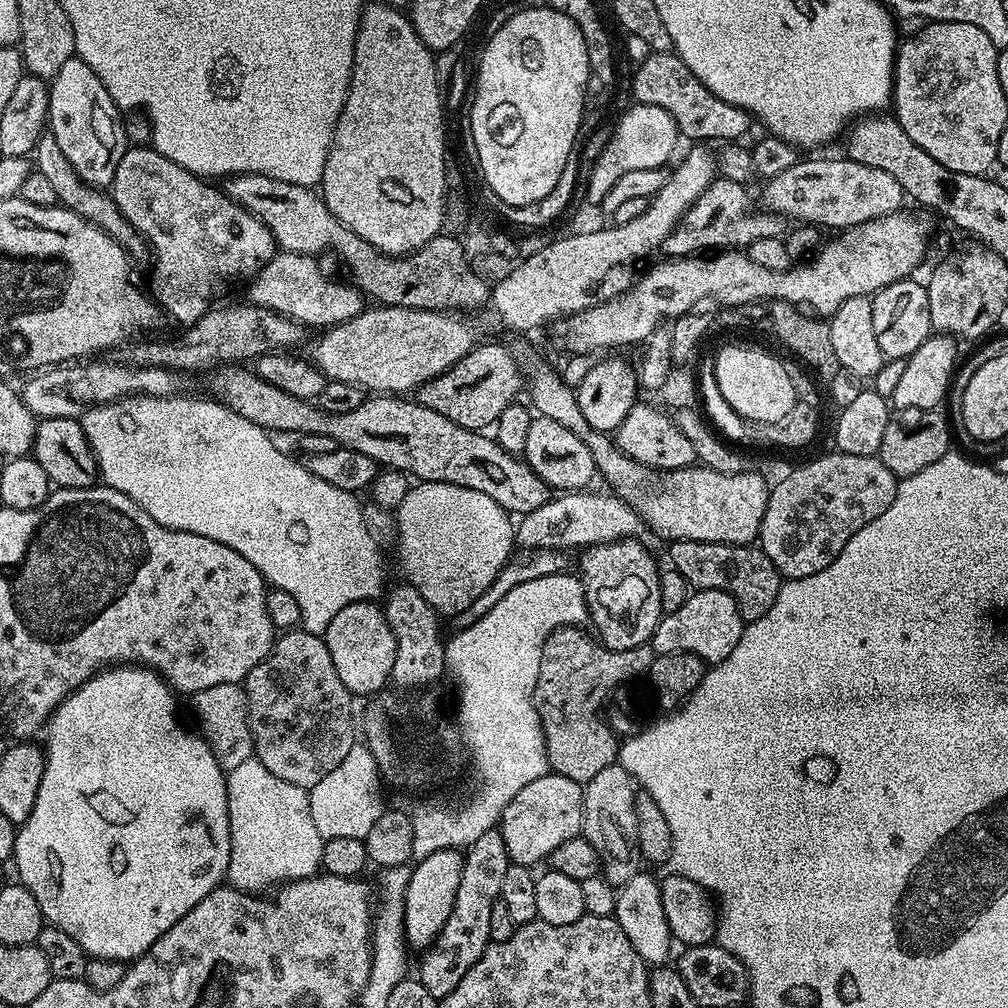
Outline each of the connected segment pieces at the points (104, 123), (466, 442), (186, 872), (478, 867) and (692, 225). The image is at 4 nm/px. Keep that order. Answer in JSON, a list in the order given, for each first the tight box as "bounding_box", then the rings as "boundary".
[{"bounding_box":[47,58,130,190],"boundary":[[[73,58],[63,64],[62,70],[54,74],[48,84],[48,123],[47,131],[54,134],[58,141],[58,150],[66,154],[66,162],[74,168],[78,178],[92,188],[104,190],[122,162],[122,154],[128,151],[130,141],[124,133],[122,113],[117,108],[114,98],[106,94],[102,78],[86,66],[79,58]]]},{"bounding_box":[211,366,550,514],"boundary":[[[220,366],[211,373],[211,395],[234,414],[242,414],[250,422],[269,433],[326,434],[341,448],[358,450],[366,458],[374,458],[378,466],[403,472],[420,482],[466,486],[478,490],[498,502],[509,514],[538,510],[550,499],[550,489],[519,455],[508,452],[491,435],[463,428],[450,418],[442,418],[438,410],[430,410],[412,398],[400,394],[372,394],[347,414],[324,412],[313,401],[294,398],[276,386],[270,386],[255,371],[244,366]]]},{"bounding_box":[12,666,230,962],"boundary":[[[108,666],[97,672],[95,676],[90,677],[81,688],[75,688],[56,708],[46,725],[48,744],[46,743],[44,769],[42,770],[42,782],[38,786],[38,798],[34,802],[34,810],[30,810],[26,822],[19,825],[12,855],[14,865],[16,864],[16,872],[20,875],[17,876],[19,883],[23,884],[26,890],[30,890],[30,894],[34,894],[45,921],[51,927],[66,930],[66,934],[70,934],[70,938],[74,938],[74,942],[78,942],[78,946],[82,946],[82,950],[92,958],[106,958],[107,960],[122,960],[125,962],[137,960],[138,957],[150,950],[150,946],[154,946],[154,942],[158,942],[158,938],[162,938],[162,934],[166,934],[166,930],[170,930],[170,926],[174,926],[174,922],[178,922],[186,914],[190,914],[190,910],[194,910],[194,906],[198,906],[198,902],[202,902],[202,898],[206,898],[206,894],[210,894],[215,888],[221,887],[222,881],[228,875],[228,863],[230,862],[230,814],[228,813],[228,795],[226,794],[228,777],[225,769],[221,768],[218,758],[214,758],[210,746],[204,741],[204,737],[200,735],[199,731],[192,729],[191,732],[180,721],[180,716],[176,713],[176,699],[178,699],[177,693],[169,688],[167,681],[147,666]]]},{"bounding_box":[418,827,509,1000],"boundary":[[[499,827],[486,830],[478,842],[467,849],[462,870],[462,882],[458,882],[458,894],[454,898],[454,910],[450,910],[450,918],[446,918],[446,926],[438,934],[438,938],[423,953],[420,960],[418,978],[436,1000],[441,1000],[462,978],[466,978],[466,970],[482,958],[490,943],[490,914],[500,898],[502,881],[509,866],[506,842],[502,842]]]},{"bounding_box":[660,178,786,257],"boundary":[[[717,178],[686,210],[686,214],[666,234],[660,246],[660,252],[665,257],[694,256],[707,253],[709,250],[744,250],[749,244],[758,242],[758,238],[783,237],[786,232],[785,217],[775,212],[752,208],[752,200],[748,197],[749,189],[745,185]]]}]

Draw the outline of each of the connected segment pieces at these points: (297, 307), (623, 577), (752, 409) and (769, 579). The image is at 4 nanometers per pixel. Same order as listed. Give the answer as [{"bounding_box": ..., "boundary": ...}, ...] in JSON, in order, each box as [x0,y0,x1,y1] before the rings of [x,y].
[{"bounding_box":[247,251,362,330],"boundary":[[[277,251],[247,285],[247,299],[260,308],[274,310],[309,329],[327,330],[333,324],[354,318],[362,310],[360,289],[348,282],[343,284],[342,281],[340,278],[325,278],[321,275],[315,256]]]},{"bounding_box":[578,539,662,651],"boundary":[[[639,539],[589,544],[579,553],[578,579],[584,588],[588,620],[596,627],[600,644],[610,651],[630,650],[647,645],[662,615],[660,596],[661,569],[656,560],[639,544]]]},{"bounding_box":[715,344,798,422],"boundary":[[[728,344],[721,352],[717,351],[715,357],[718,390],[722,390],[722,398],[726,398],[738,414],[754,422],[778,422],[794,410],[798,401],[783,359],[779,360],[760,348],[747,348],[744,344]]]},{"bounding_box":[667,540,781,622],"boundary":[[[674,540],[667,548],[668,556],[672,559],[671,567],[685,579],[689,589],[722,590],[730,594],[745,622],[762,618],[762,614],[774,606],[774,598],[778,598],[781,574],[759,546]]]}]

